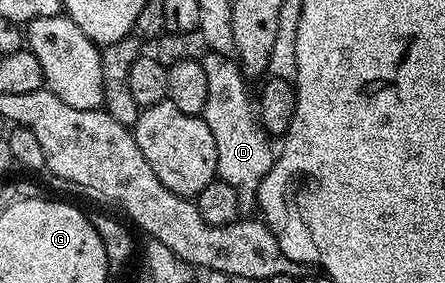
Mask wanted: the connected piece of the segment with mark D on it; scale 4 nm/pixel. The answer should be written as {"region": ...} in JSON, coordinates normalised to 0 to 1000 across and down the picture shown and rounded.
{"region":[[[470,180],[452,212],[470,286],[470,336],[456,424],[481,481],[490,541],[485,611],[492,640],[517,654],[535,689],[542,760],[564,760],[578,731],[578,682],[589,636],[611,601],[616,530],[602,516],[604,484],[587,452],[569,364],[557,339],[555,279],[539,247],[537,223],[519,198]]]}

